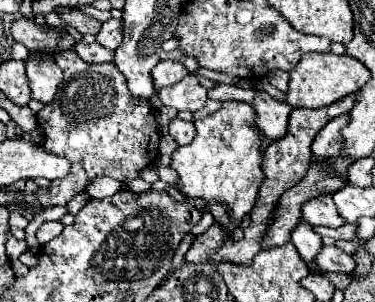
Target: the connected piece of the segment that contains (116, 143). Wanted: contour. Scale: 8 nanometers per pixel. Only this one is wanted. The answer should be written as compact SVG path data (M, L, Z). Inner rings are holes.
M73 49L55 55L55 63L63 69L63 83L55 99L37 113L37 121L43 131L43 149L65 157L71 169L67 177L55 179L49 187L35 191L43 209L67 205L93 177L137 179L139 169L147 167L157 155L161 139L155 109L147 99L131 95L127 79L123 79L113 63L85 63Z

